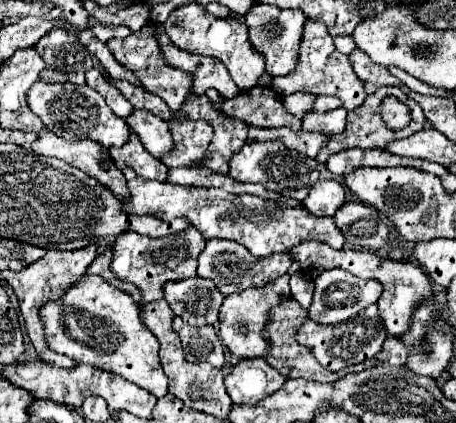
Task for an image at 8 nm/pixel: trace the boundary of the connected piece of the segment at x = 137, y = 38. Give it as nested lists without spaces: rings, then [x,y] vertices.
[[[146,23],[140,31],[128,35],[126,39],[110,39],[106,45],[108,49],[114,53],[114,57],[118,59],[118,63],[122,63],[126,69],[134,71],[136,77],[142,81],[144,89],[158,95],[160,99],[166,101],[166,105],[172,109],[172,111],[178,111],[186,93],[190,91],[190,75],[186,75],[186,71],[178,71],[176,67],[170,67],[166,61],[164,61],[164,55],[158,47],[158,41],[156,41],[156,35],[160,35],[164,31],[164,25],[160,23]]]

